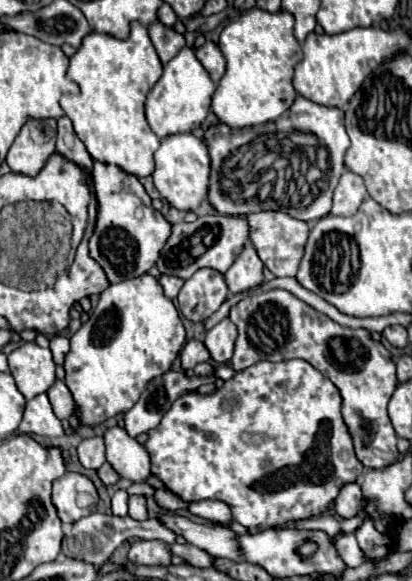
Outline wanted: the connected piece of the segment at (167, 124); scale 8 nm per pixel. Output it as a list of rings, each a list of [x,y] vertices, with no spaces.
[[[187,46],[181,48],[181,52],[163,66],[161,78],[147,94],[145,114],[151,130],[159,138],[179,132],[191,132],[195,126],[199,126],[205,120],[213,92],[215,92],[215,84],[209,80],[209,74],[205,72],[203,64],[197,60],[195,52]]]

